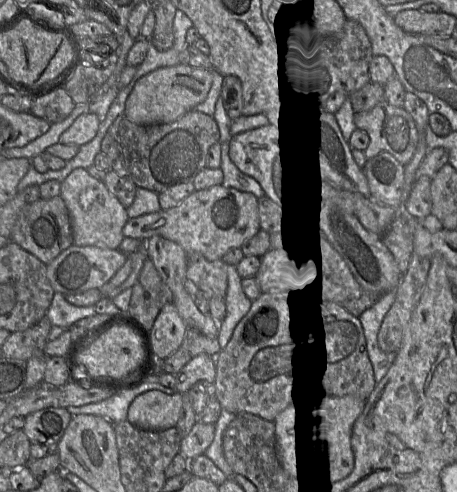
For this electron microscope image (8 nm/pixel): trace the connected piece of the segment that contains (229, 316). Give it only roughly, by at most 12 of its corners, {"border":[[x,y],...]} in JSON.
{"border":[[227,264],[226,314],[216,337],[221,350],[253,302],[237,267]]}

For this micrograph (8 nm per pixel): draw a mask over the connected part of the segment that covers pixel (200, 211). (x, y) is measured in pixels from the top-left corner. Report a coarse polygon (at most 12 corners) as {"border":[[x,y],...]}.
{"border":[[216,185],[129,218],[123,235],[160,236],[221,260],[260,229],[258,198]]}

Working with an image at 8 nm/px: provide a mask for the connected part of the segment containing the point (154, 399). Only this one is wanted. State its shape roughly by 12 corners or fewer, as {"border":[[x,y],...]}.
{"border":[[150,390],[127,421],[148,431],[176,426],[182,394]]}

